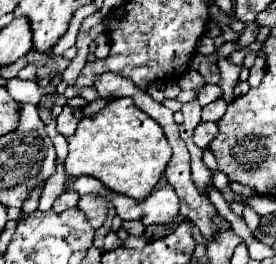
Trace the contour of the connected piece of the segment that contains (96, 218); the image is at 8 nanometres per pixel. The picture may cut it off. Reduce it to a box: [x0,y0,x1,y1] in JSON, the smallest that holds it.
[78,193,108,229]

